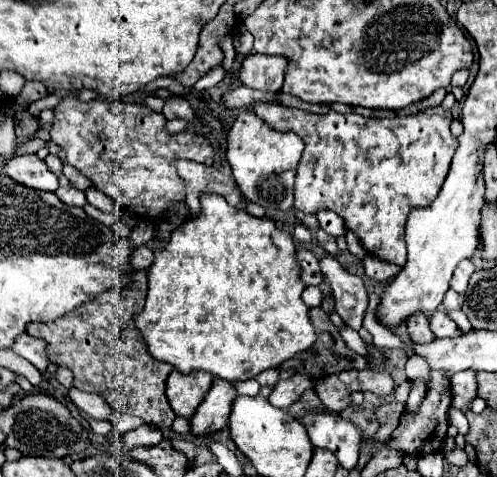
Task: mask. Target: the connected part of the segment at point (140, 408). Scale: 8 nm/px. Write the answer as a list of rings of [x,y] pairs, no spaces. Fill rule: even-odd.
[[[137,271],[133,275],[133,283],[125,289],[125,291],[107,291],[103,295],[99,295],[95,301],[89,301],[87,305],[75,309],[75,313],[63,315],[55,321],[49,323],[35,323],[35,325],[27,325],[27,333],[33,337],[43,337],[49,343],[49,359],[51,363],[57,363],[59,367],[69,367],[75,373],[75,381],[73,387],[77,387],[79,391],[85,393],[97,393],[103,399],[107,399],[107,403],[119,411],[119,413],[129,413],[129,415],[137,415],[141,417],[147,425],[153,425],[161,431],[169,429],[175,413],[165,397],[165,379],[169,377],[169,373],[173,371],[171,365],[155,361],[149,351],[147,345],[139,333],[139,329],[135,327],[135,315],[143,311],[145,305],[145,295],[147,295],[147,271]]]

